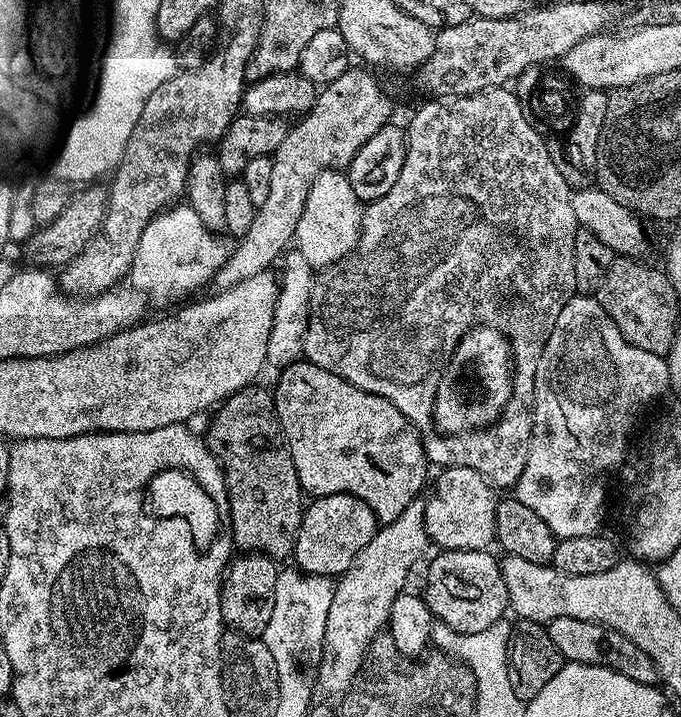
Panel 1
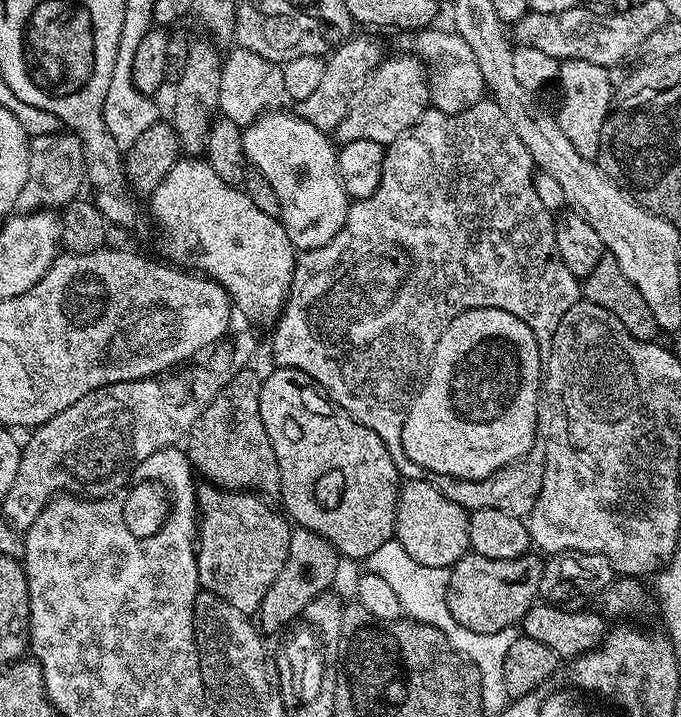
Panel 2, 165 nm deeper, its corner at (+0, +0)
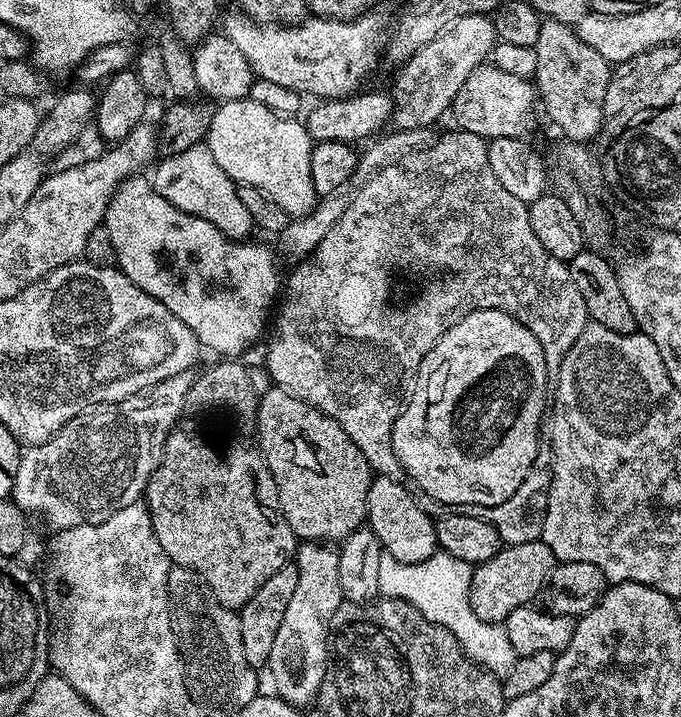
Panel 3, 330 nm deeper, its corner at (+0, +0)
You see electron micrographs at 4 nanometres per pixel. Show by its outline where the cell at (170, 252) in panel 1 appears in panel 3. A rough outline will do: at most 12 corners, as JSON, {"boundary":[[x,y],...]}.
{"boundary":[[207,143],[165,156],[152,189],[232,240],[254,225]]}

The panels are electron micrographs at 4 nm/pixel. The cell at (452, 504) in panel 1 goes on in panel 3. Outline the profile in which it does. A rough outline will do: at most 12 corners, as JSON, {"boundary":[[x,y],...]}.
{"boundary":[[376,476],[367,527],[397,565],[438,551],[433,517],[405,485]]}

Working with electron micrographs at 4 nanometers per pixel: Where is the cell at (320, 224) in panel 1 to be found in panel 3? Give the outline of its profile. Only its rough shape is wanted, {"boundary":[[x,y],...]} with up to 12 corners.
{"boundary":[[251,98],[213,111],[206,143],[290,218],[318,203],[307,127]]}

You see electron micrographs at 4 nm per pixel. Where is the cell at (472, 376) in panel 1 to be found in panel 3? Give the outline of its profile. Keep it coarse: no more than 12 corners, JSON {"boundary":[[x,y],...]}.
{"boundary":[[502,310],[414,373],[394,454],[430,498],[498,506],[542,447],[550,373]]}

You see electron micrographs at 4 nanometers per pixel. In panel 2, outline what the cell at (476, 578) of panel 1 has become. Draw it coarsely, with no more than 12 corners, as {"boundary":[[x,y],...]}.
{"boundary":[[469,551],[446,602],[478,634],[517,627],[540,596],[544,560]]}

